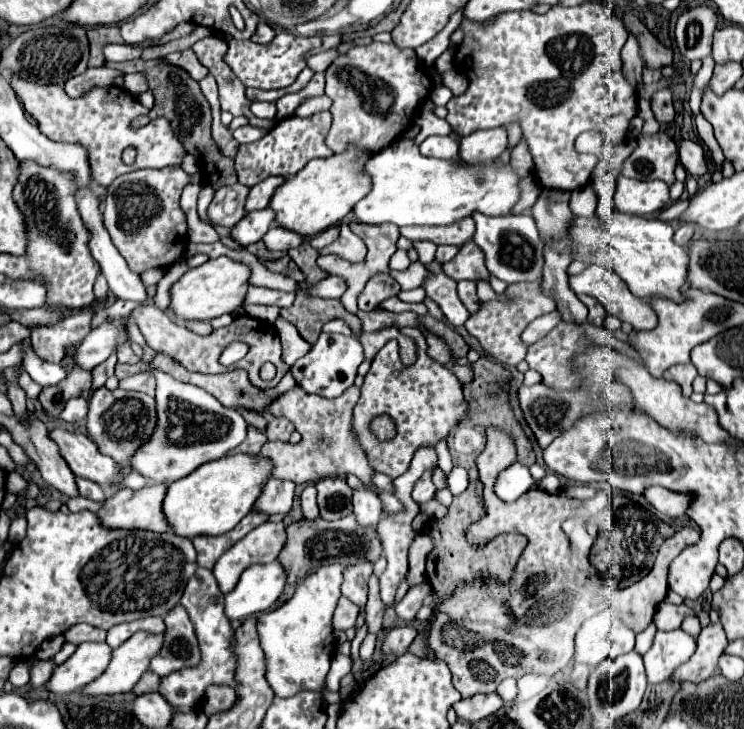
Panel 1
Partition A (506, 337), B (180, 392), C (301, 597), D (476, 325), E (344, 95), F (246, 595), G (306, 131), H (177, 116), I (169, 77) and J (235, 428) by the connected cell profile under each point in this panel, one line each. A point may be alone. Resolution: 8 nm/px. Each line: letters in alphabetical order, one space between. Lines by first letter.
A D
B J
C
E
F
G
H I

